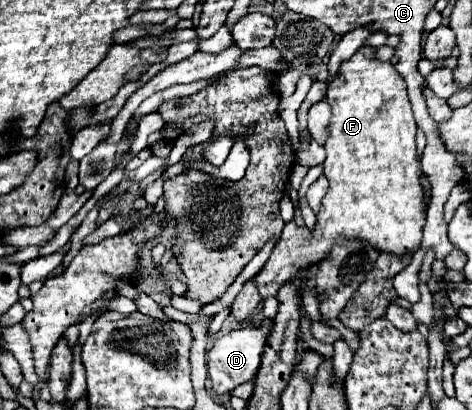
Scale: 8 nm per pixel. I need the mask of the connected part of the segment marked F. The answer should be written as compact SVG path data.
M360 47L350 61L340 65L338 77L328 85L326 101L332 107L332 123L330 137L324 145L328 155L324 163L324 177L330 181L330 189L322 199L314 229L298 227L294 221L285 224L278 245L254 279L262 299L276 297L282 285L302 277L310 267L320 265L322 259L330 255L332 247L344 239L360 239L382 253L394 255L412 255L422 247L428 193L420 183L422 165L416 151L416 121L408 101L406 83L390 63L382 63L372 55L372 47Z

